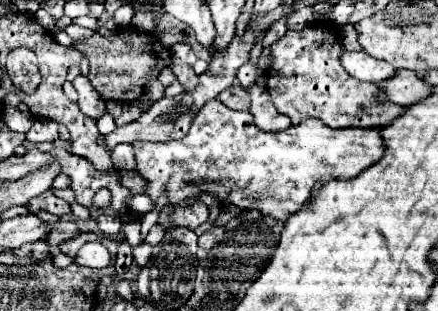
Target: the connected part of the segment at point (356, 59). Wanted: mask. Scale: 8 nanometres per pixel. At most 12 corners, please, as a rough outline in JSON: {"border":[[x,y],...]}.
{"border":[[346,51],[342,65],[352,77],[376,85],[398,69],[364,51]]}

